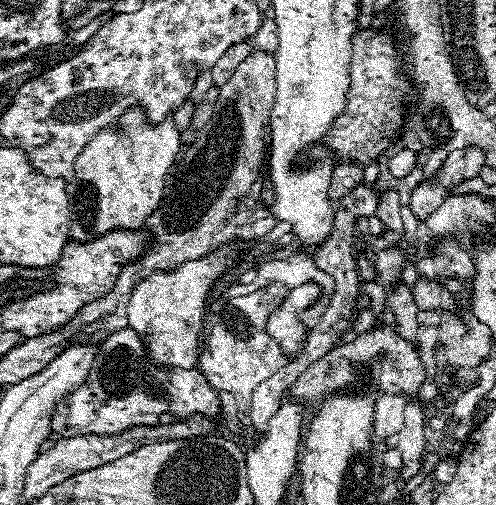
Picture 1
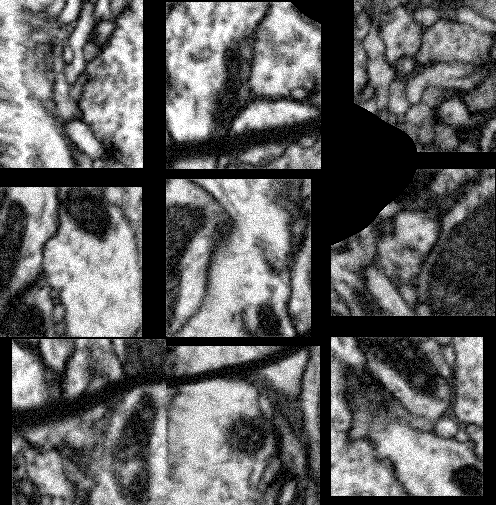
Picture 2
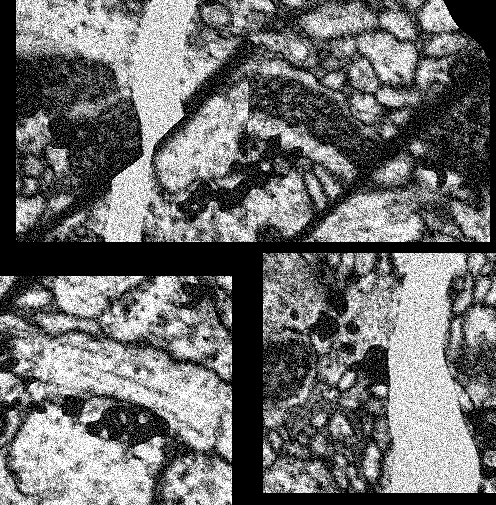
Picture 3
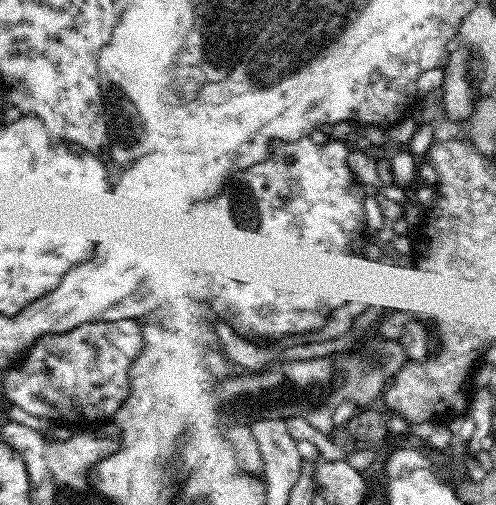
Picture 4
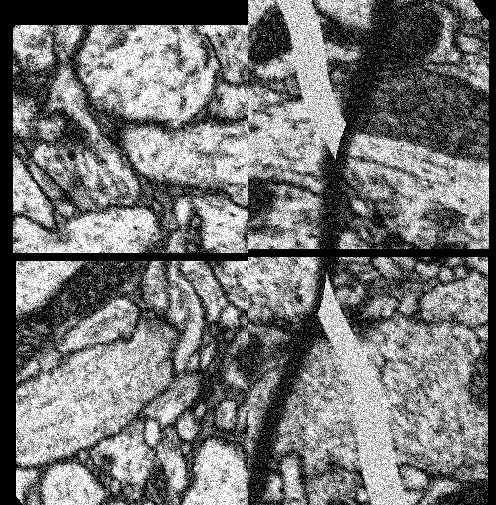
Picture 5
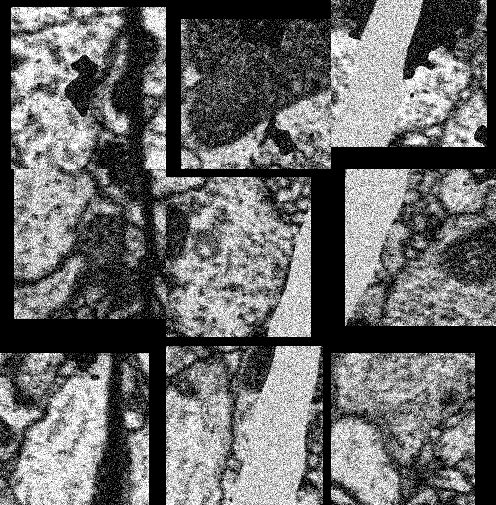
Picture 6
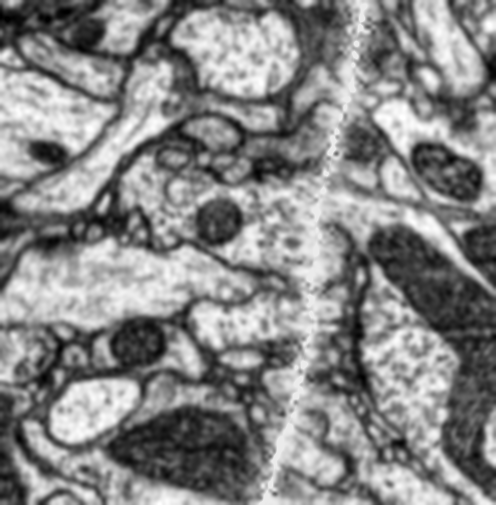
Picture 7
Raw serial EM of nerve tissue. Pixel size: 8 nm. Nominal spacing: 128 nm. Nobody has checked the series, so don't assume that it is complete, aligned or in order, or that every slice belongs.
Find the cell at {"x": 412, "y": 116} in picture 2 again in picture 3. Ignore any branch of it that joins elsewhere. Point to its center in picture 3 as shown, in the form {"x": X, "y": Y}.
{"x": 346, "y": 262}

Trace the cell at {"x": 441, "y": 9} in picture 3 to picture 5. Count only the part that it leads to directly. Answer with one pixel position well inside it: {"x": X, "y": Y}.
{"x": 66, "y": 489}

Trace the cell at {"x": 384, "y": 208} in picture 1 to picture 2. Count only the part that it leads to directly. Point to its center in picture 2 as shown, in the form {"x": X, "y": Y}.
{"x": 39, "y": 86}

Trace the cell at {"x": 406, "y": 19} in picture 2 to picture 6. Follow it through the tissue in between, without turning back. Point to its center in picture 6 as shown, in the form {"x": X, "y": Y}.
{"x": 464, "y": 441}

